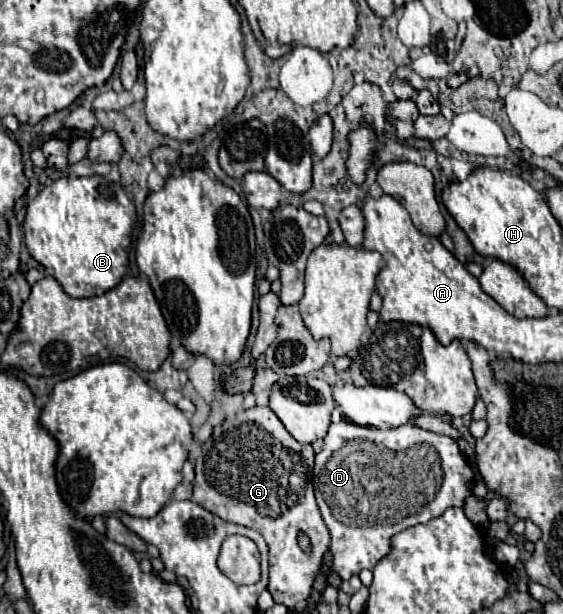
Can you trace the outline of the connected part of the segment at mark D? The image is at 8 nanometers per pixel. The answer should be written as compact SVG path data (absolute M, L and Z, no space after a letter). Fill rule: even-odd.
M353 421L331 423L325 437L323 451L315 457L313 485L317 505L321 509L323 521L331 533L331 553L333 553L333 571L347 581L351 575L357 575L361 569L373 569L391 549L389 539L417 523L425 523L433 517L439 517L449 507L463 507L463 499L471 493L473 471L461 455L457 443L451 437L425 431L417 425L407 425L405 429L381 431L375 427L355 425ZM381 441L415 441L405 451L391 451Z

